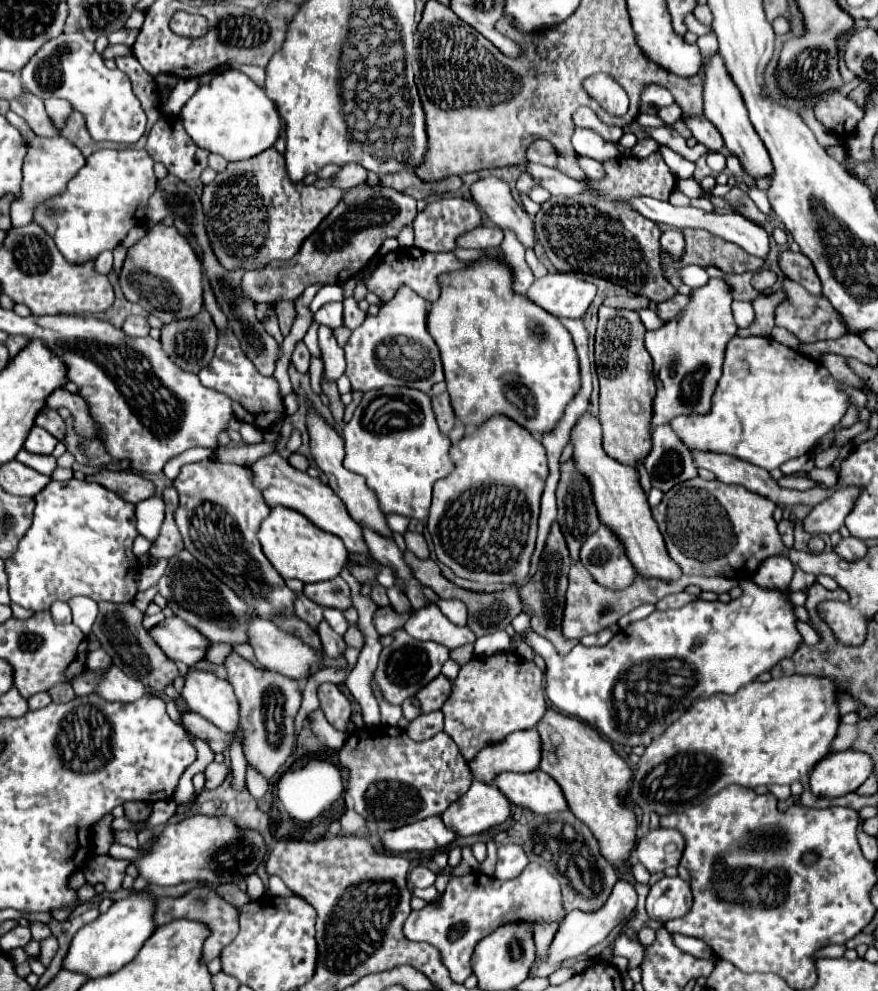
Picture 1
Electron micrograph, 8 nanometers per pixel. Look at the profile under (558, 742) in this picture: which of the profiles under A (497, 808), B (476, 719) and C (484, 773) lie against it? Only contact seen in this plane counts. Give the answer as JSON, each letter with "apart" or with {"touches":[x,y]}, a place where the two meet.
{"A":"apart","B":{"touches":[541,718]},"C":{"touches":[539,746]}}

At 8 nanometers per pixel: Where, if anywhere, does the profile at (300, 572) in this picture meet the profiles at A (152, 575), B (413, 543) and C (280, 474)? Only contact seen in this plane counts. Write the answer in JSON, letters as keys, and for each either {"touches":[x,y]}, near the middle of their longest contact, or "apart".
{"A":"apart","B":"apart","C":{"touches":[313,523]}}

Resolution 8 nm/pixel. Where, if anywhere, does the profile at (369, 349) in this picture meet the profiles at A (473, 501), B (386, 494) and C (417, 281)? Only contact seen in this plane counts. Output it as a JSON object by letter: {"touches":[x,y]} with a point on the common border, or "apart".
{"A":"apart","B":{"touches":[398,385]},"C":{"touches":[411,289]}}

